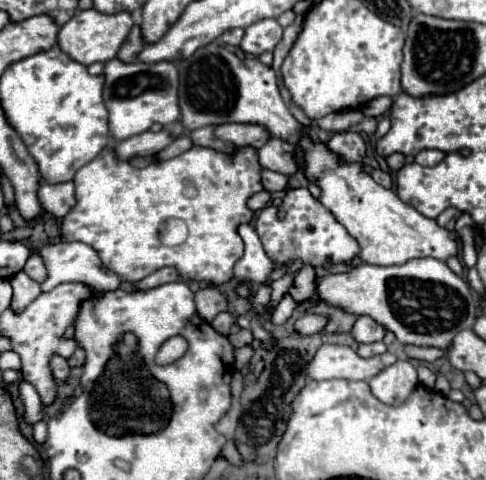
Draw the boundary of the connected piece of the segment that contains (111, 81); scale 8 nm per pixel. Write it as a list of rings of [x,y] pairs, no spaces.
[[[111,59],[105,63],[103,103],[109,111],[109,135],[117,141],[145,133],[153,123],[171,125],[179,119],[177,85],[179,71],[175,63],[155,63],[155,67],[143,67],[143,63],[125,63]]]

